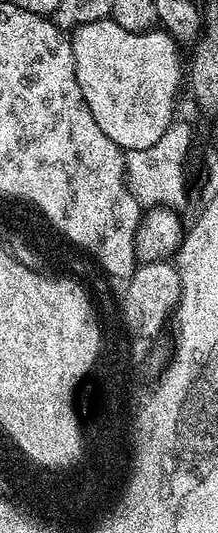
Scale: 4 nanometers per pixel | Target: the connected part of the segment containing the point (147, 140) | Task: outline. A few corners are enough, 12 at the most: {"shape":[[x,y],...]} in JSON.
{"shape":[[73,29],[96,126],[126,152],[176,120],[184,56],[165,30]]}

